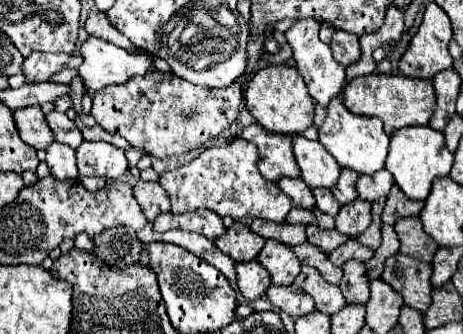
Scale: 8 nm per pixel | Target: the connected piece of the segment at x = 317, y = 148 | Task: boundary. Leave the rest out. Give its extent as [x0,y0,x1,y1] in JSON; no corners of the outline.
[292,134,340,188]

